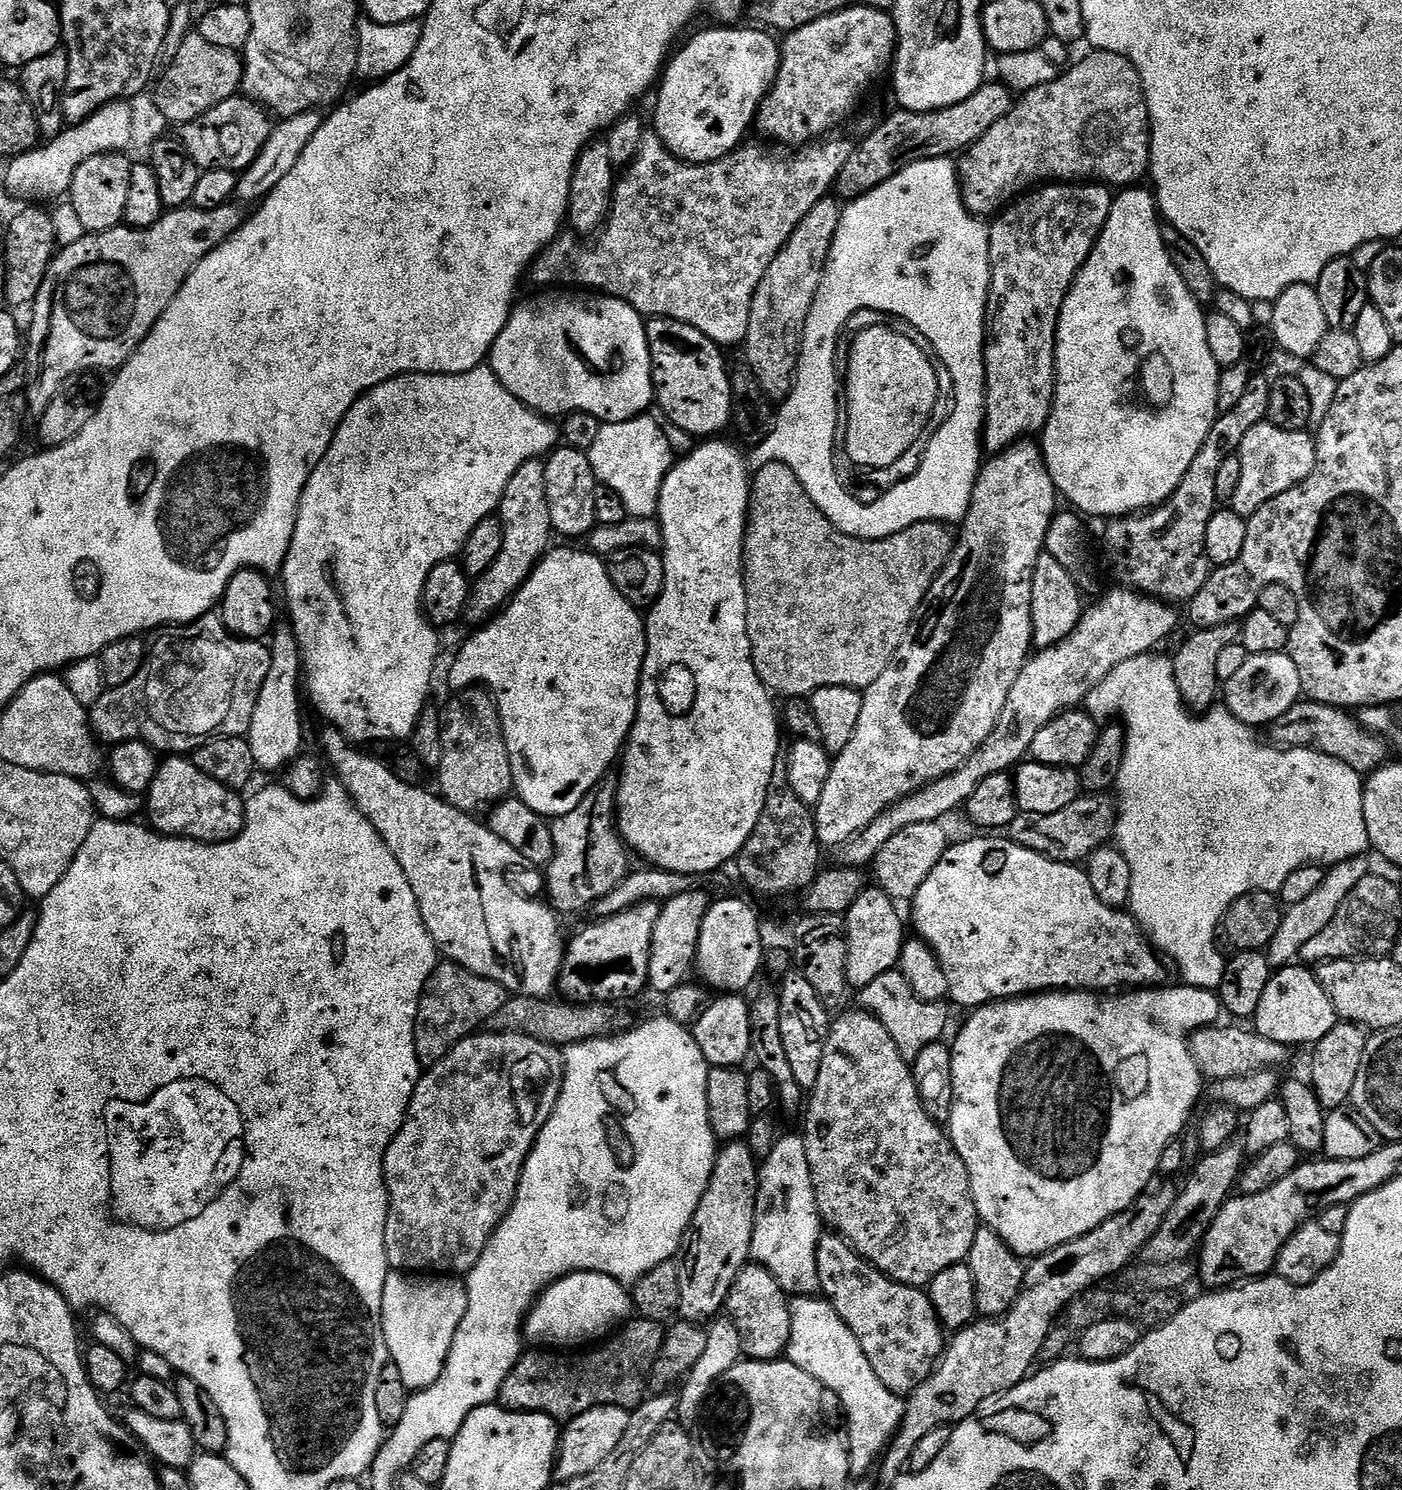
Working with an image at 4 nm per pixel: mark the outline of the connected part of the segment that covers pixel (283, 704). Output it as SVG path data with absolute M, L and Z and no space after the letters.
M280 626L275 629L274 637L280 643L278 648L278 658L270 662L270 674L264 689L258 694L258 702L254 706L254 718L250 722L250 730L247 734L247 742L250 750L254 754L254 762L257 769L268 772L279 773L286 768L293 760L301 755L300 743L304 740L304 728L300 725L300 696L302 700L302 657L300 654L300 644L296 641L296 634L291 627Z

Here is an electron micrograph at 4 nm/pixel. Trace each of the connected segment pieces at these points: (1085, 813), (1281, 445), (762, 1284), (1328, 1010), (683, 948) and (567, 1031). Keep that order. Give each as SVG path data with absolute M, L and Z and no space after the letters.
M1082 794L1054 814L1020 812L1006 830L1007 839L1063 864L1083 865L1095 848L1107 845L1116 831L1118 808L1108 794Z
M1265 422L1254 426L1250 434L1242 438L1238 455L1242 462L1242 475L1230 507L1239 516L1247 518L1266 506L1270 498L1278 498L1278 494L1286 494L1286 490L1310 478L1316 465L1316 442L1311 431L1282 430Z
M749 1262L730 1286L726 1316L738 1326L742 1353L749 1360L778 1360L787 1353L790 1342L790 1296L761 1264Z
M1289 966L1273 971L1270 982L1262 994L1262 1002L1258 1002L1258 1010L1254 1017L1254 1030L1262 1038L1270 1038L1270 1042L1278 1042L1295 1046L1308 1044L1314 1046L1338 1022L1334 1002L1326 998L1326 990L1316 980L1316 973L1308 966Z
M697 890L663 901L650 946L648 988L651 991L667 994L689 979L688 971L693 971L696 962L698 934L702 934L702 922L708 913L710 897L707 895L707 891Z
M509 995L508 1000L489 1018L487 1027L494 1032L522 1034L561 1050L587 1040L603 1040L629 1031L627 1007L620 1004L573 1004L560 998Z

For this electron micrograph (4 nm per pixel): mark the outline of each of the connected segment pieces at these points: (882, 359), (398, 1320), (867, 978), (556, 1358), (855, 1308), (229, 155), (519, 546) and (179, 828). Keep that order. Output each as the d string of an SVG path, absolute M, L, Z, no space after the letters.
M862 310L854 314L846 322L843 335L849 344L848 369L842 372L842 392L848 395L848 421L842 424L842 448L848 451L849 458L860 468L892 470L888 468L894 467L916 443L919 445L925 435L924 427L940 396L940 380L942 384L937 361L911 331L905 330L896 317L885 312Z
M403 1270L389 1271L386 1286L382 1290L382 1334L386 1338L388 1356L391 1363L398 1366L402 1374L402 1382L406 1382L409 1390L429 1388L444 1369L446 1358L450 1354L450 1346L454 1342L454 1334L458 1334L458 1326L462 1318L466 1318L468 1290L463 1279L452 1274L409 1274Z
M868 886L844 916L844 937L848 940L846 978L849 989L859 990L870 986L874 978L893 971L899 965L906 933L904 920L896 908L899 908L897 901L889 898L879 886Z
M632 1318L595 1346L585 1347L575 1354L565 1354L560 1350L525 1351L514 1370L510 1370L510 1374L506 1374L506 1380L502 1382L498 1397L499 1407L508 1408L511 1412L541 1412L557 1422L573 1420L591 1408L602 1406L618 1406L629 1410L637 1408L646 1399L648 1376L660 1353L665 1331L665 1325L661 1321Z
M835 1234L821 1235L816 1247L816 1261L819 1291L823 1299L832 1304L838 1318L842 1318L846 1326L850 1326L854 1338L858 1338L858 1346L862 1346L862 1354L870 1358L870 1366L874 1366L874 1374L882 1378L882 1386L886 1386L886 1390L890 1390L896 1396L905 1398L911 1396L913 1390L936 1367L936 1362L946 1347L946 1329L937 1318L927 1291L899 1284L889 1276L884 1276L867 1260L863 1260L841 1236Z
M237 94L214 106L214 110L206 110L202 118L179 125L178 138L202 170L221 168L239 174L251 166L258 154L262 154L262 146L266 146L266 138L270 138L273 127L273 117L257 101Z
M543 459L522 462L522 466L518 466L514 478L510 478L510 482L506 482L506 490L502 494L498 509L498 515L502 522L502 554L498 554L494 566L490 566L490 570L486 570L486 574L475 577L474 583L471 585L466 616L467 619L473 620L473 625L480 626L491 620L515 596L518 589L527 582L530 574L540 564L541 558L547 556L550 551L554 533L550 522L550 506L546 498L544 465L545 461Z
M172 756L161 763L146 793L147 823L161 836L221 844L232 840L244 829L245 801L242 796L240 800L240 796L239 791L222 786L222 782L214 782L210 774L202 774L191 759Z

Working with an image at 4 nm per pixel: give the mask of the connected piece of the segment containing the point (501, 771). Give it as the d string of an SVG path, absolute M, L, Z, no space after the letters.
M468 686L463 690L465 692L458 693L442 708L442 762L438 769L438 792L449 804L463 812L476 814L479 808L487 809L513 791L512 767L500 725L500 712L492 693L480 686Z

